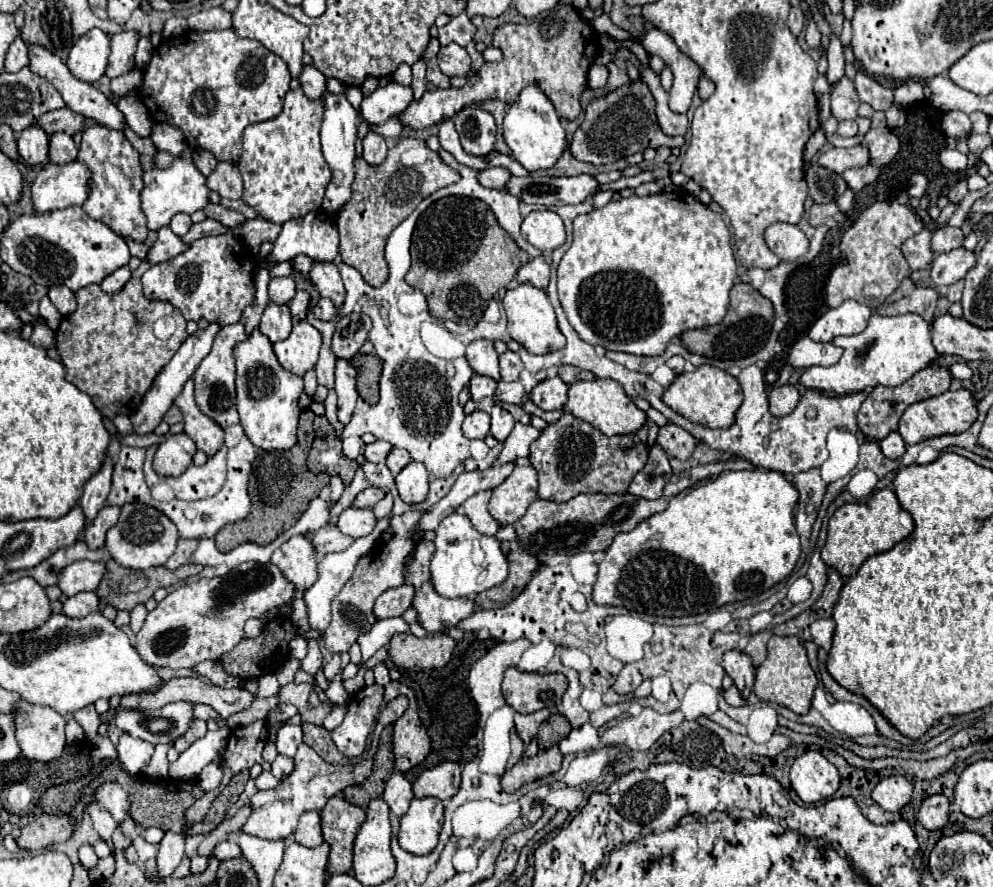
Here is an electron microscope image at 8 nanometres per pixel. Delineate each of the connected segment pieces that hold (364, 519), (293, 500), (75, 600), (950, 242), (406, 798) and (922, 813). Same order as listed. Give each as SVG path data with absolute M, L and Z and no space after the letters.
M348 507L340 513L340 519L338 519L338 529L344 535L350 535L352 539L368 535L374 529L374 525L376 525L376 517L374 517L372 509Z
M304 409L300 413L298 421L298 441L288 451L270 451L264 453L262 459L254 463L254 471L250 475L248 493L252 497L252 513L248 519L242 519L240 523L228 523L228 527L222 527L216 535L216 545L220 551L230 551L246 541L256 541L260 545L266 545L274 541L280 533L284 533L288 527L292 527L300 515L308 509L308 499L312 495L320 495L320 491L330 483L330 475L320 473L314 475L306 469L306 457L314 441L314 413L310 409Z
M78 593L74 597L68 597L68 601L62 607L62 613L68 617L86 617L94 611L98 611L100 599L96 593Z
M942 225L938 231L934 231L932 251L934 253L946 253L946 251L952 251L952 249L960 247L962 241L964 241L964 233L962 233L960 227Z
M394 771L392 777L386 783L386 789L384 789L382 797L388 803L390 811L396 813L398 817L402 817L402 815L406 815L406 811L408 811L412 799L414 799L412 785L400 771Z
M930 795L920 805L918 821L930 831L942 829L948 823L948 813L950 813L948 807L950 807L950 801L944 795Z

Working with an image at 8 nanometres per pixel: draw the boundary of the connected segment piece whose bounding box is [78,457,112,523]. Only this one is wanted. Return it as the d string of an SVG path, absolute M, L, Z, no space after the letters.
M106 457L102 469L88 479L88 483L84 485L84 493L80 497L80 509L84 511L86 523L92 523L92 519L96 519L98 511L104 507L106 497L110 493L110 485L112 485L112 461L110 457Z

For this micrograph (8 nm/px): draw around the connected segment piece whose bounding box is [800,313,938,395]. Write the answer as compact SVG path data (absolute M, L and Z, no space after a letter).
M874 313L862 333L850 337L836 337L832 343L842 347L844 355L836 365L806 369L800 379L804 387L816 391L834 391L836 395L848 395L876 385L896 387L938 357L930 339L930 325L916 313L896 317Z

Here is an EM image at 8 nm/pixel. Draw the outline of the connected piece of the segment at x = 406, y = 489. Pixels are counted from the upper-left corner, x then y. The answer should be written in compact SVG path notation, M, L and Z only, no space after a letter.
M408 463L398 475L396 475L396 489L400 493L400 499L408 505L422 503L428 497L428 473L422 463Z

